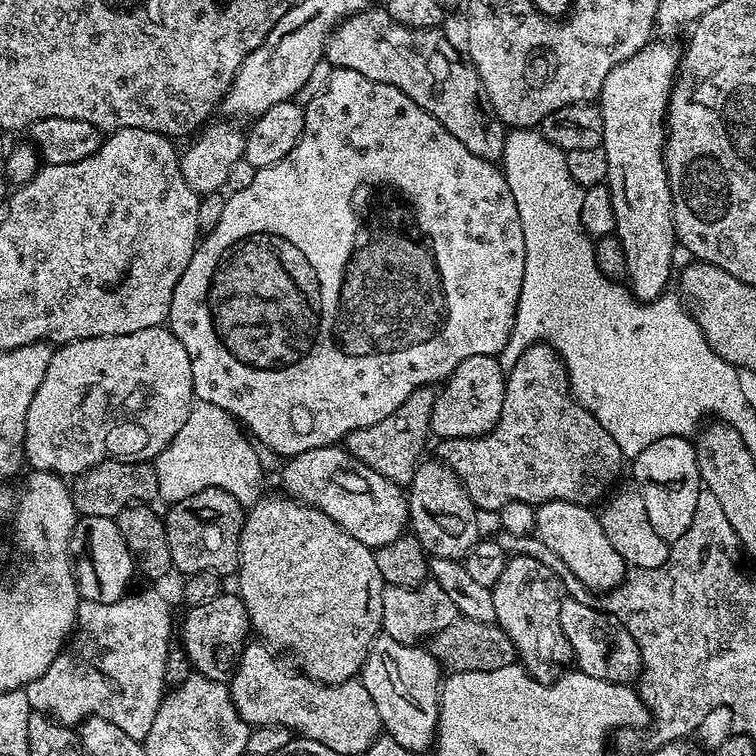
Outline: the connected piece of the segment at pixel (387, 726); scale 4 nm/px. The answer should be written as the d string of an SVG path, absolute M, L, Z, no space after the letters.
M383 634L376 637L359 677L378 709L383 731L417 754L433 747L440 717L442 669L427 647L403 644Z

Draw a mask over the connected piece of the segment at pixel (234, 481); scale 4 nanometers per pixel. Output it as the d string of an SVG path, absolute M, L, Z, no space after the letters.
M210 402L193 403L182 430L174 434L166 450L157 454L154 461L159 499L171 506L207 488L221 488L240 504L255 504L262 495L264 468L251 443L245 429L226 410L210 406Z

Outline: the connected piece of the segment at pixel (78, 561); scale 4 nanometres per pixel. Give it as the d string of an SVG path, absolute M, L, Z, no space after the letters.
M80 516L72 531L70 552L76 573L76 589L80 591L81 601L109 604L121 600L129 591L136 563L132 561L132 551L122 538L115 519L111 516Z

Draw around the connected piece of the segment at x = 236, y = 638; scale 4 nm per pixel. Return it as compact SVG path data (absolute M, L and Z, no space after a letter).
M221 594L202 606L191 606L184 616L184 638L182 645L191 667L197 673L211 680L224 680L231 677L240 662L245 644L250 640L248 611L239 595Z

